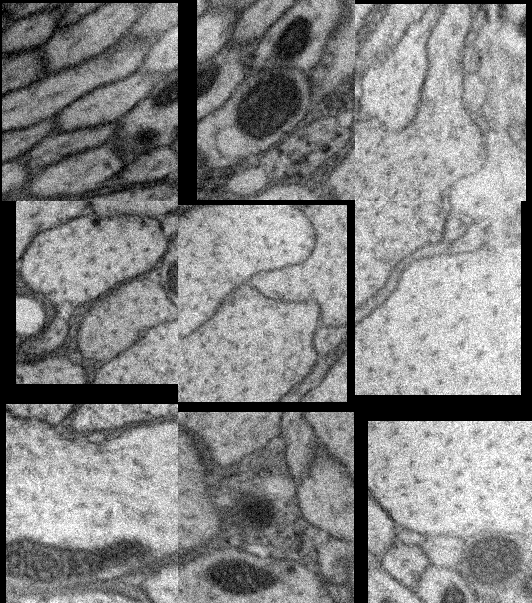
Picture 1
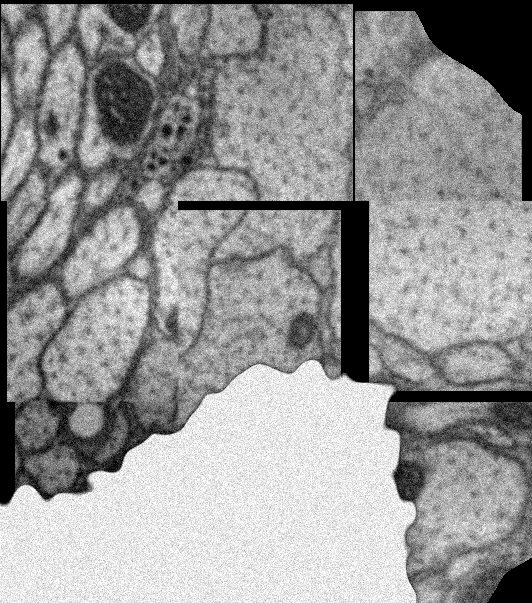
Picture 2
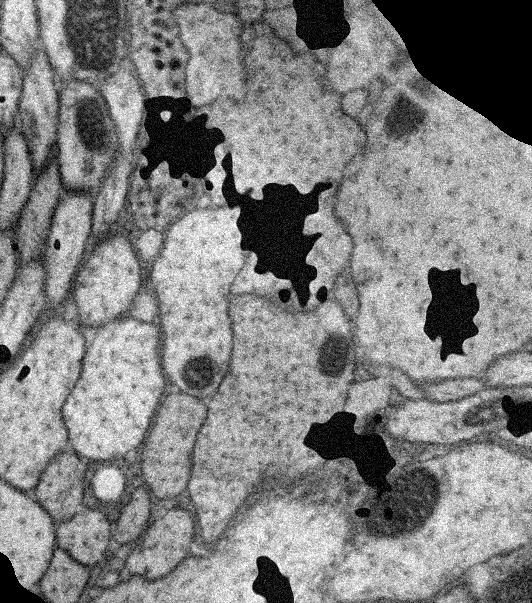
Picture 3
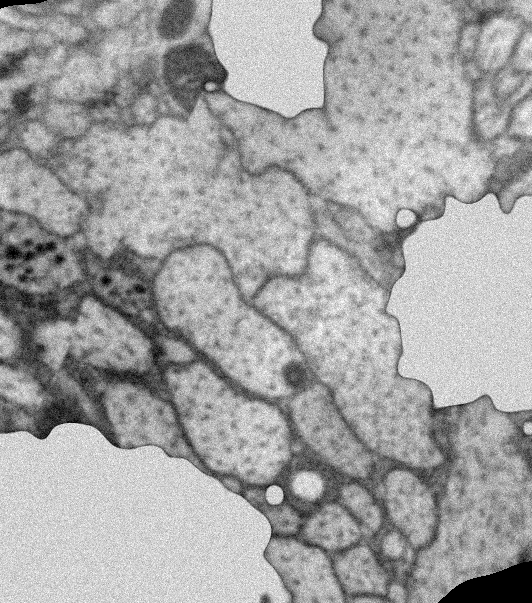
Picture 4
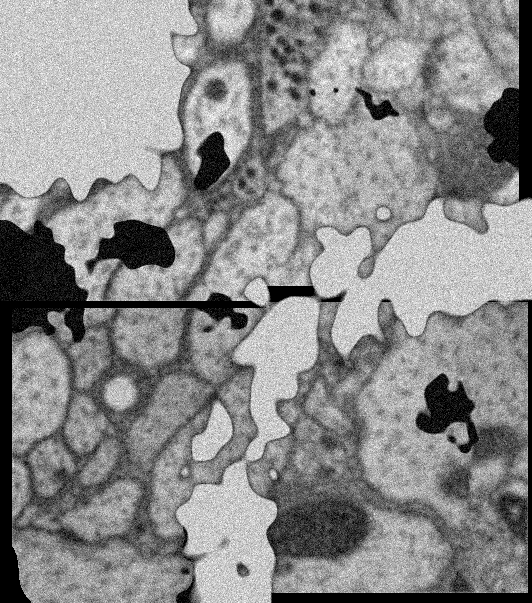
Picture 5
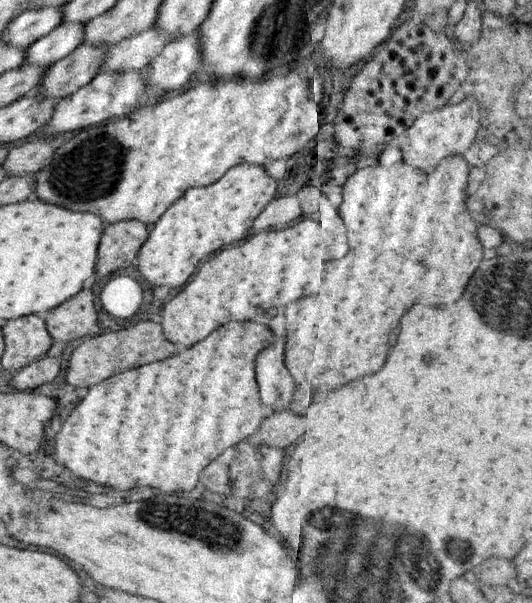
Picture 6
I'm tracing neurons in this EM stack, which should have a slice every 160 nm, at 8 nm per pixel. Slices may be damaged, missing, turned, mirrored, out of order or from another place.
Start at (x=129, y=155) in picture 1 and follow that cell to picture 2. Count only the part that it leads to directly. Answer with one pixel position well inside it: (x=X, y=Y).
(x=58, y=118)

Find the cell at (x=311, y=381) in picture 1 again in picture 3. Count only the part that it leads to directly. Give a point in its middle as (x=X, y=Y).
(x=441, y=391)

